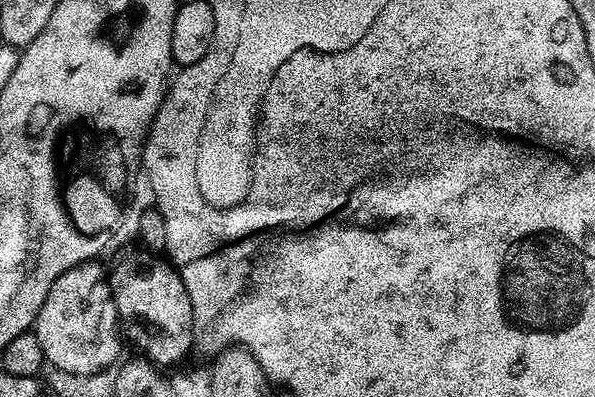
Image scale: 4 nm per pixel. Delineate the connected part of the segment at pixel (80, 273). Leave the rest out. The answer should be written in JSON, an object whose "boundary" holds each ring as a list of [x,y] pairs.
{"boundary":[[[94,261],[82,262],[53,282],[41,306],[33,332],[40,341],[44,361],[52,368],[76,375],[92,375],[120,361],[116,304],[112,300],[105,270]]]}

